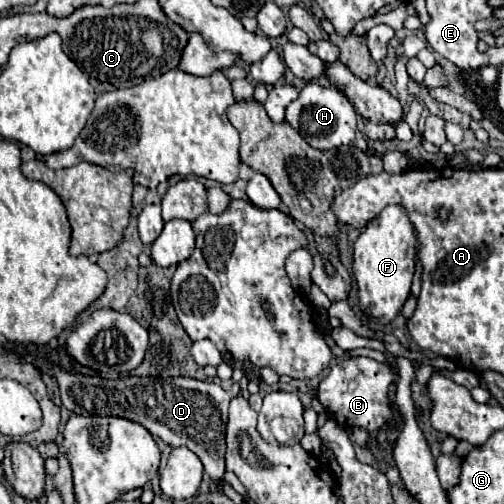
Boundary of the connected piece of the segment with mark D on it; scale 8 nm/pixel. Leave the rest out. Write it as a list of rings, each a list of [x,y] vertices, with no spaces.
[[[51,369],[57,377],[61,401],[75,415],[115,415],[143,425],[155,439],[163,439],[171,447],[189,447],[203,463],[205,473],[219,483],[225,471],[225,423],[231,393],[219,383],[199,381],[189,377],[151,379],[151,377],[127,377],[127,379],[101,379],[65,373]]]

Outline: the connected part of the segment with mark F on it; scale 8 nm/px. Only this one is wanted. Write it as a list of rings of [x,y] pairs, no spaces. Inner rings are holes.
[[[389,205],[377,215],[365,231],[355,241],[355,255],[353,255],[353,275],[357,281],[357,299],[359,305],[365,307],[365,313],[375,319],[385,319],[385,323],[391,323],[403,309],[409,293],[411,293],[411,279],[415,273],[415,229],[401,205]]]

